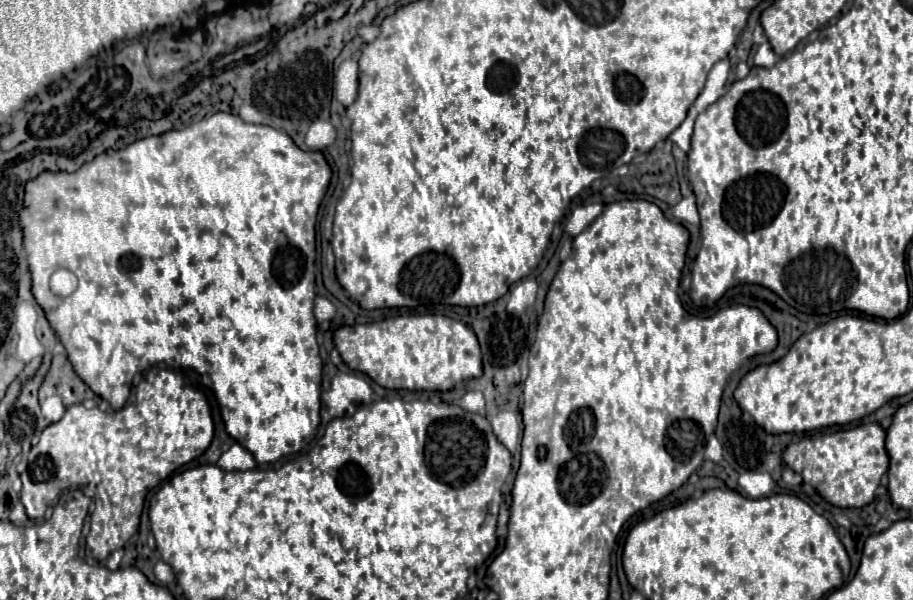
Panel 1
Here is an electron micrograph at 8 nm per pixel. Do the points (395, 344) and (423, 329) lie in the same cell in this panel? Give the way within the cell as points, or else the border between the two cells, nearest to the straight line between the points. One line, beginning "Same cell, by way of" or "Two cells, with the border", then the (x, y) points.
Same cell, by way of (412, 338)

